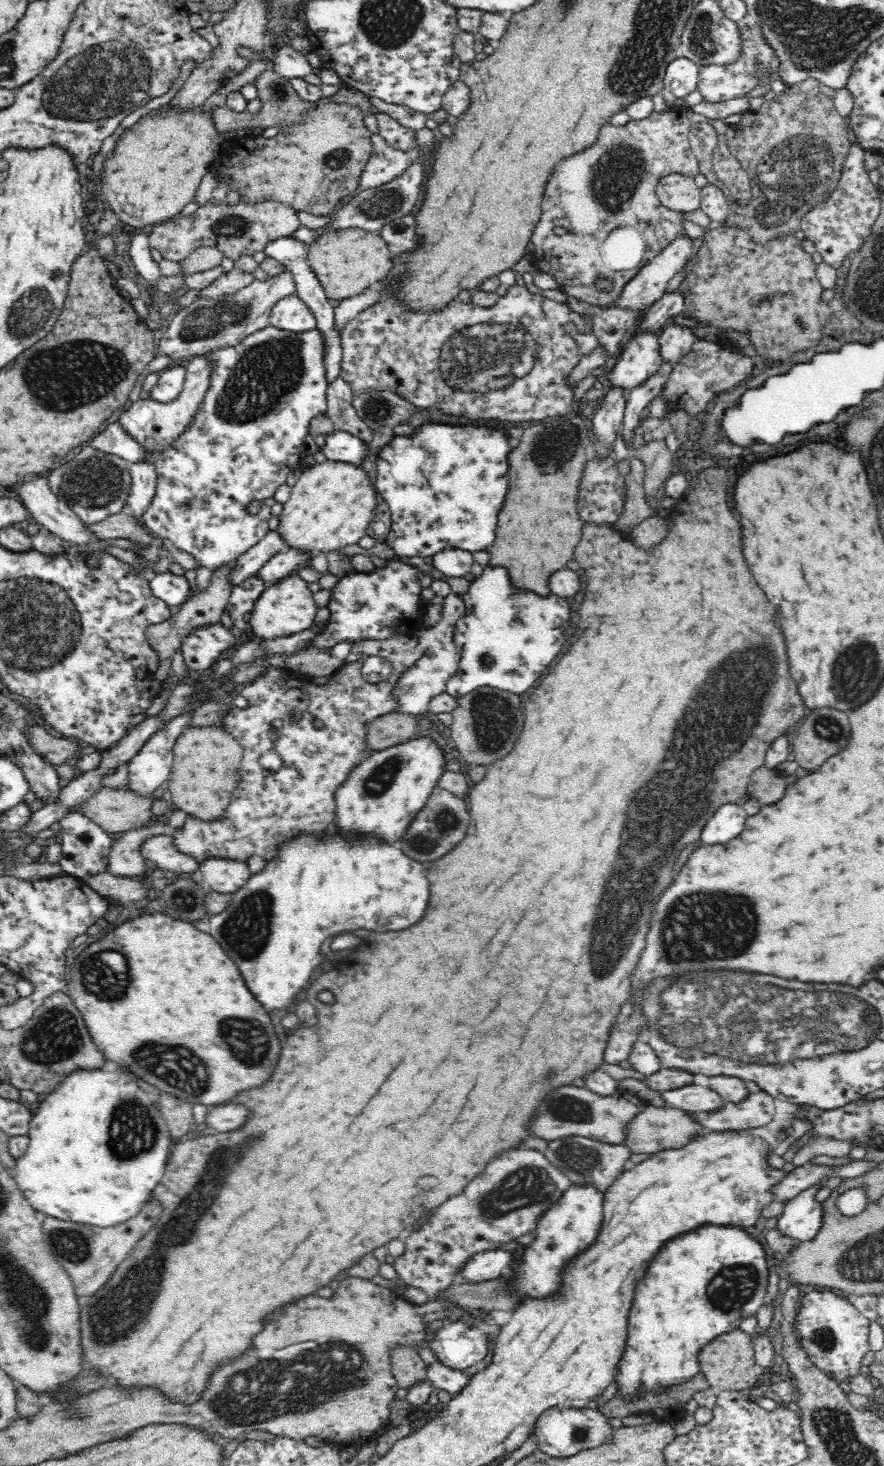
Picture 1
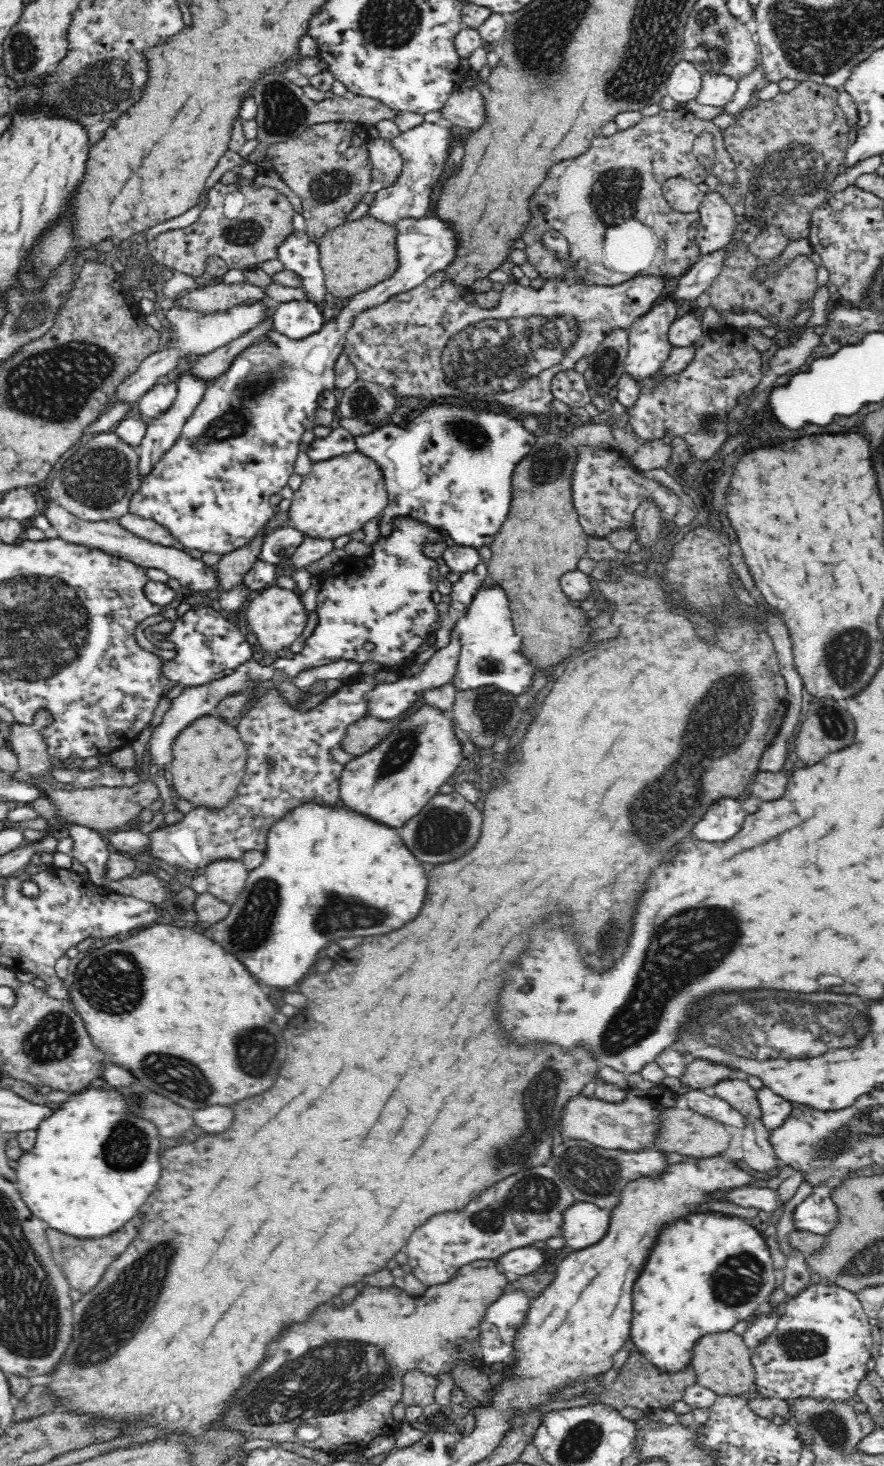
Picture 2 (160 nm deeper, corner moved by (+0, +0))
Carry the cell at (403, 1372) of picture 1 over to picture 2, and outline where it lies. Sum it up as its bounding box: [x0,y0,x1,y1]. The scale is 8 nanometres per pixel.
[401,1369,440,1406]

